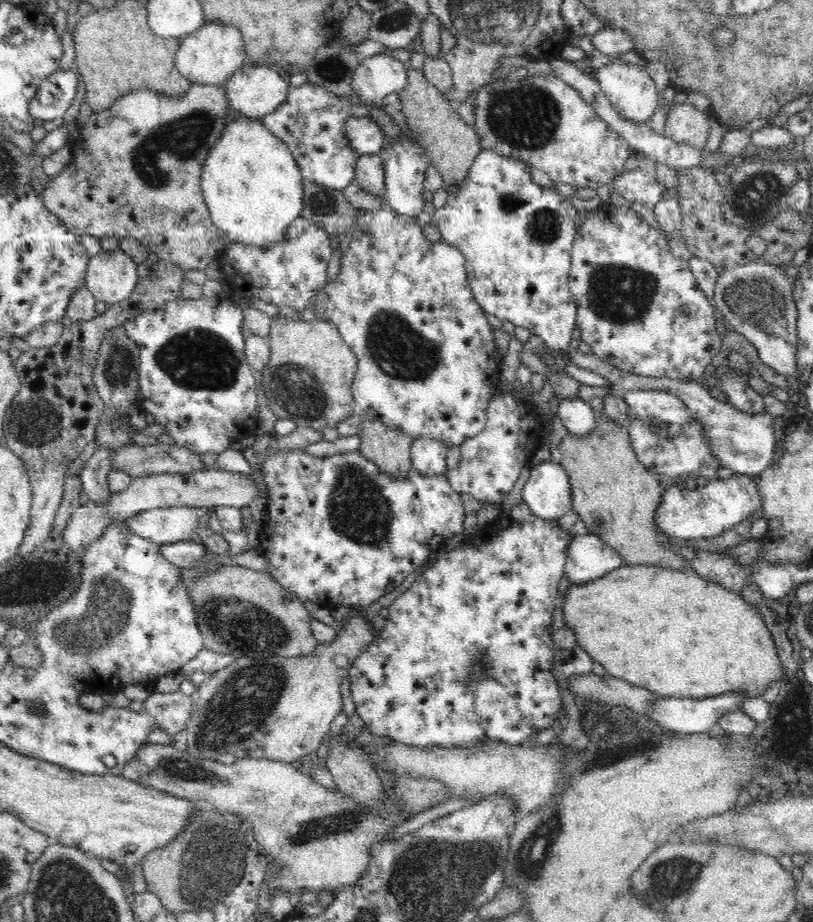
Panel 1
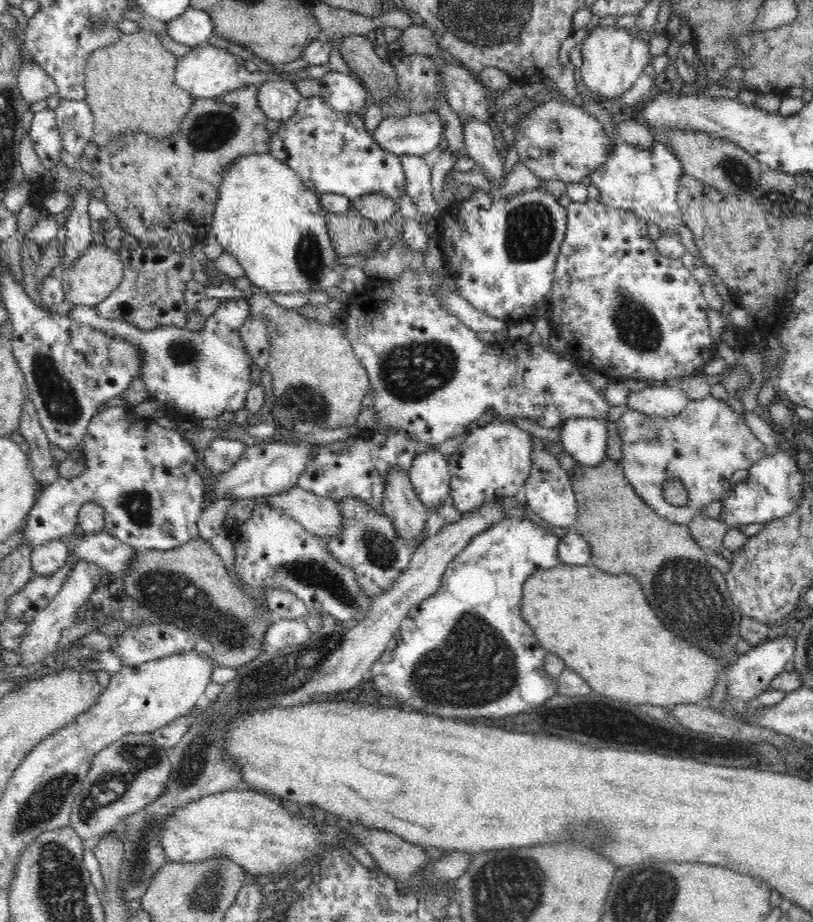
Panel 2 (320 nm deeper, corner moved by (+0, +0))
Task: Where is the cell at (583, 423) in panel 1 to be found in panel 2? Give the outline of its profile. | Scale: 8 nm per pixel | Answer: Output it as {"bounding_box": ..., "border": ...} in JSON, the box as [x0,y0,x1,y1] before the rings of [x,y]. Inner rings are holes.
{"bounding_box":[560,418,607,466],"border":[[[570,418],[560,432],[565,452],[584,466],[598,466],[607,458],[607,421],[597,418]]]}

